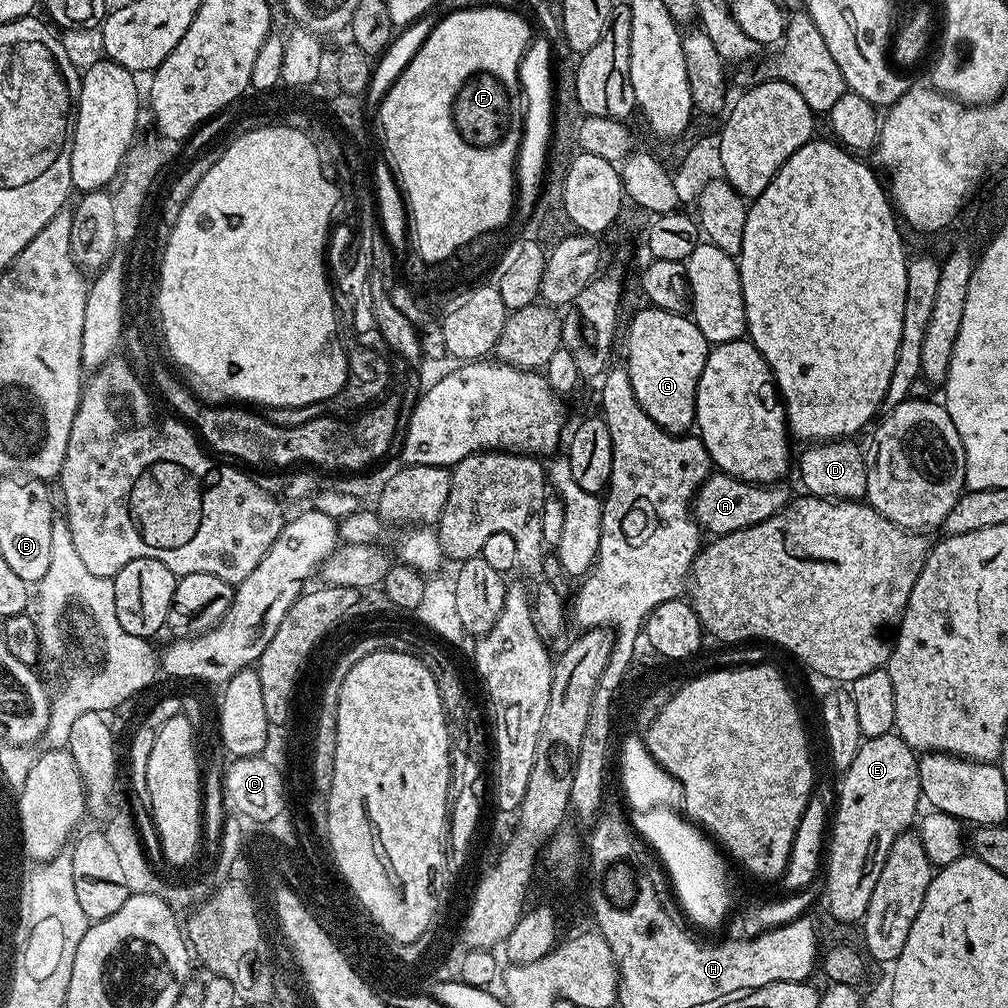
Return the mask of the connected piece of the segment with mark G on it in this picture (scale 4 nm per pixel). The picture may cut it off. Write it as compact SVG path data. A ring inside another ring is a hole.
M644 306L629 322L626 367L630 386L634 386L634 398L638 398L638 406L667 432L684 434L695 425L698 378L706 366L709 351L702 330L679 312Z

